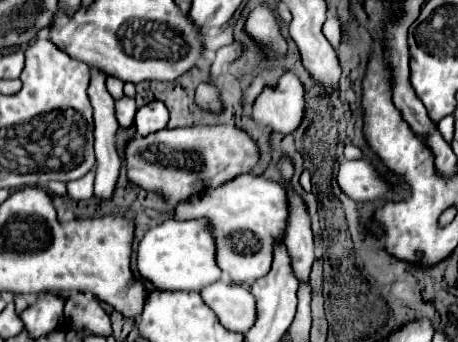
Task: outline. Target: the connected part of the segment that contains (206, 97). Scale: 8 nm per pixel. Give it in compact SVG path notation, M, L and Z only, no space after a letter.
M201 84L197 88L197 94L195 94L195 100L201 108L209 108L209 110L221 110L219 102L217 102L217 90L215 86L209 86L209 84Z

